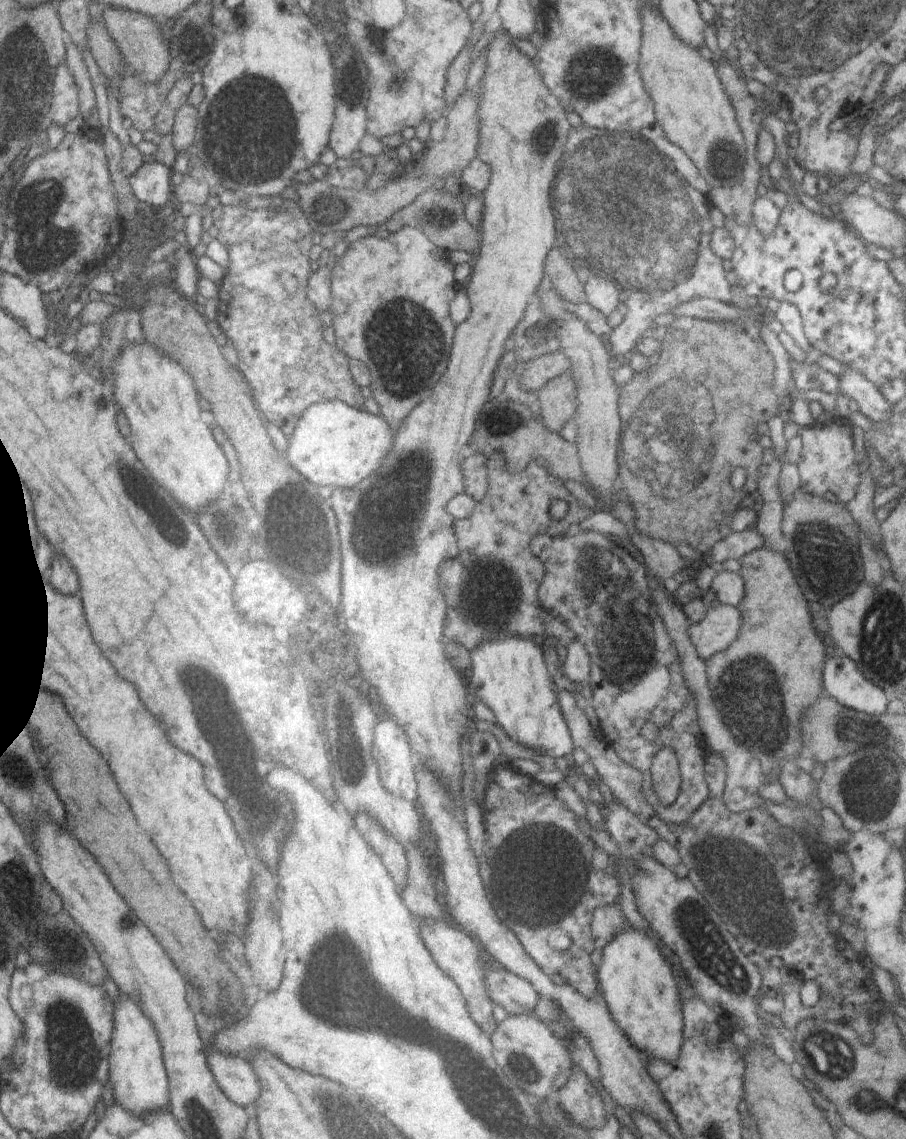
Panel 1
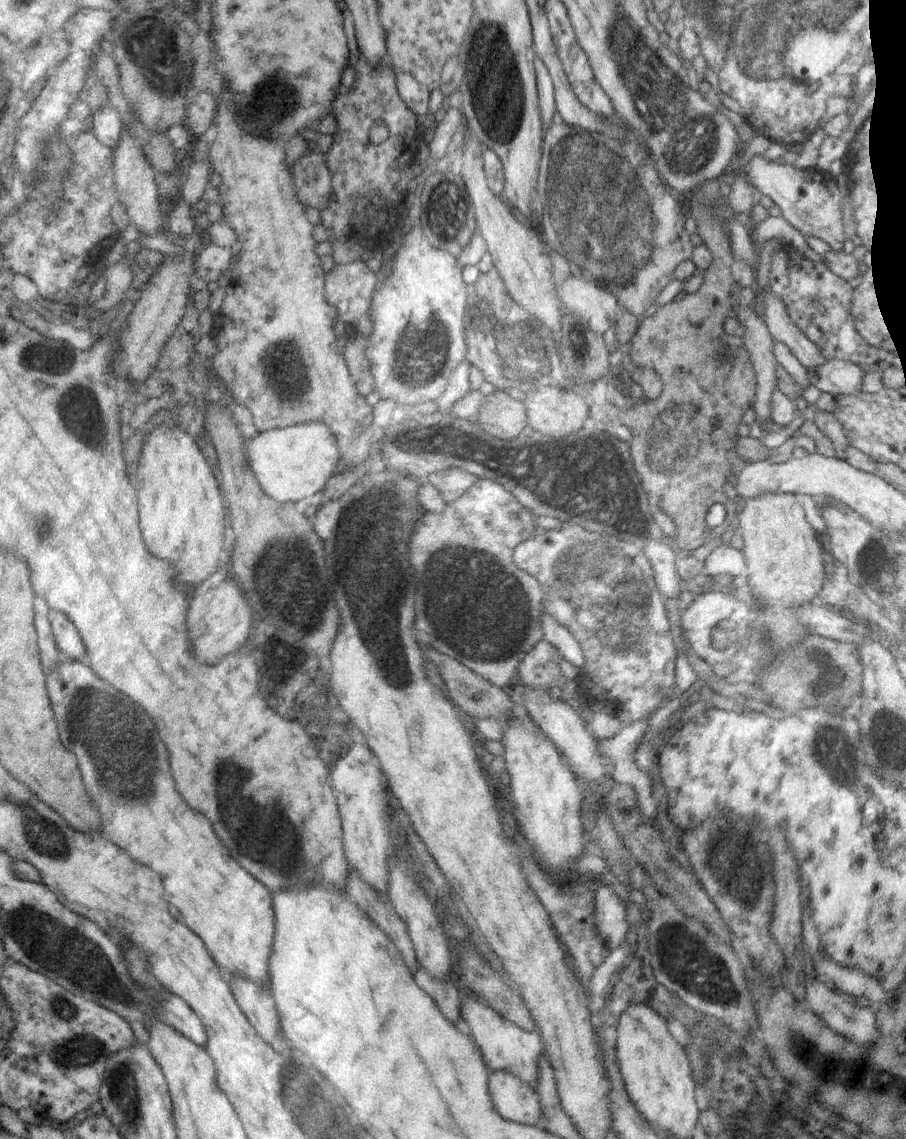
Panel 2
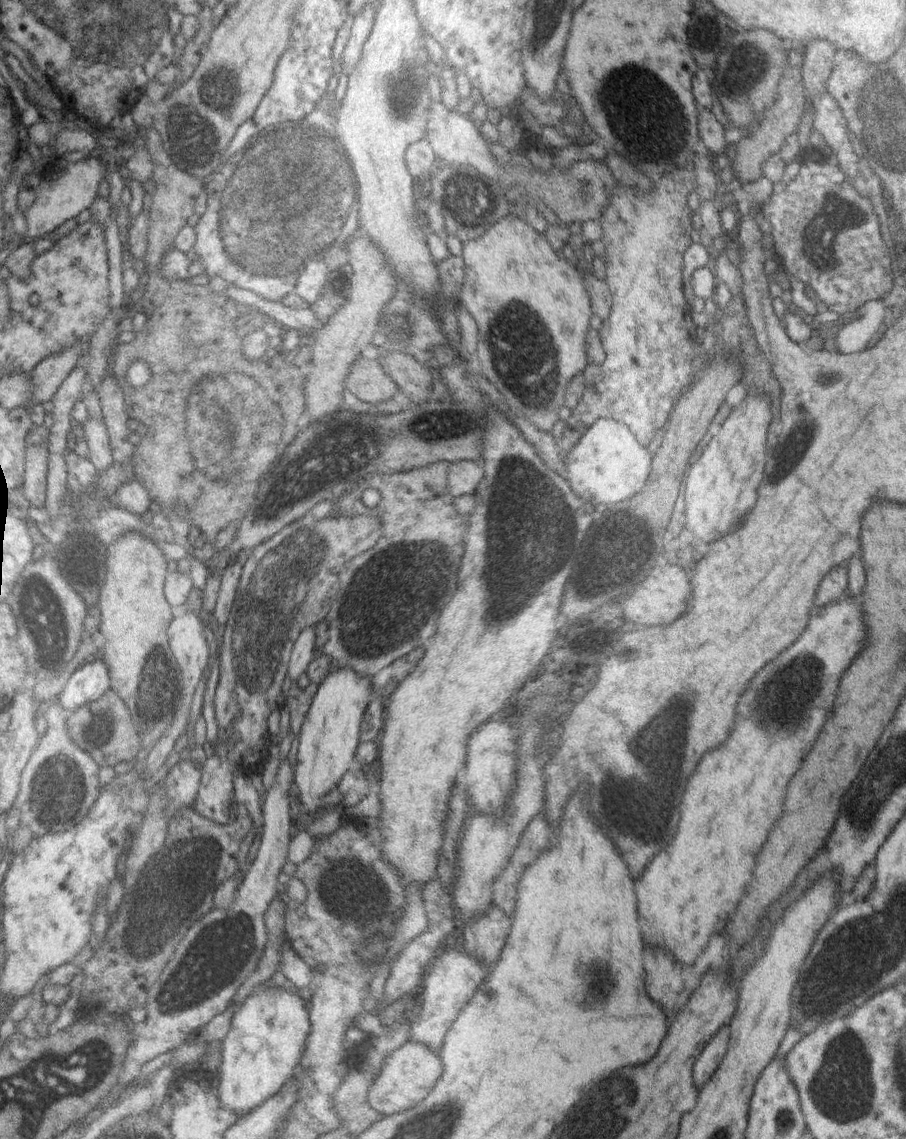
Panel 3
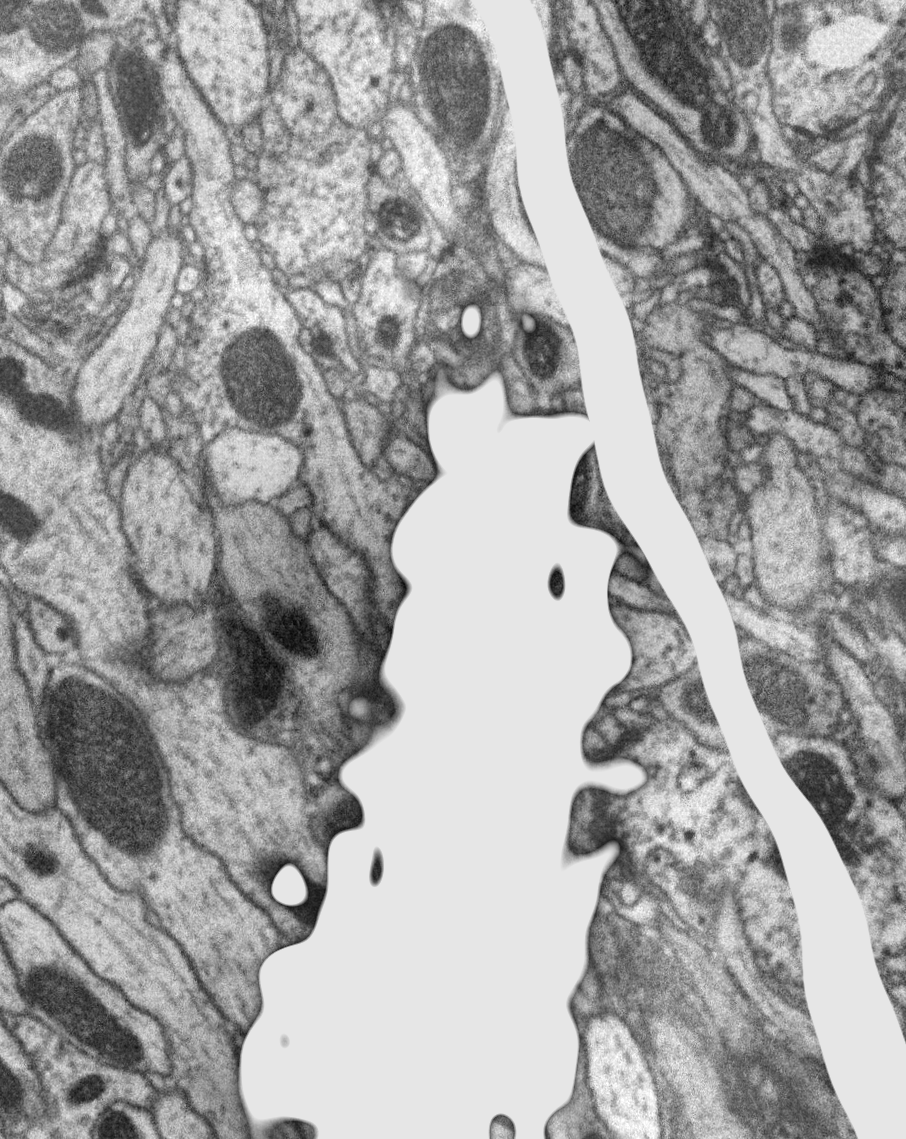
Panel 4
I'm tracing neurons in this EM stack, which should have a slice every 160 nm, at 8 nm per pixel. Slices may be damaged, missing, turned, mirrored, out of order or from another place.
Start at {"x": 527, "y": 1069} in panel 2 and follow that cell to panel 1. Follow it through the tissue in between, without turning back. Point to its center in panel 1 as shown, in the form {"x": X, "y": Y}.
{"x": 451, "y": 952}

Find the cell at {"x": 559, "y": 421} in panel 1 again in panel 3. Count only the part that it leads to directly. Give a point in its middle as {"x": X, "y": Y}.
{"x": 370, "y": 382}

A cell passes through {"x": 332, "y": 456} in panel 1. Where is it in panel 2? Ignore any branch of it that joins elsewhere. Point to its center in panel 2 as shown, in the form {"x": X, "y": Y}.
{"x": 292, "y": 465}

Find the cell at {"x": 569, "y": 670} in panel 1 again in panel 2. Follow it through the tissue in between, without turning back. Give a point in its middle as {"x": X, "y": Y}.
{"x": 554, "y": 634}

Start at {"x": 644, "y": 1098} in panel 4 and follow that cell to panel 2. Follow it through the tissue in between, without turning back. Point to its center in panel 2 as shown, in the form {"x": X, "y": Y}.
{"x": 655, "y": 1073}

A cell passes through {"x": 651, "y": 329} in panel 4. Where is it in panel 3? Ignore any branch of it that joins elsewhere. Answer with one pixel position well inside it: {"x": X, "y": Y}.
{"x": 221, "y": 426}

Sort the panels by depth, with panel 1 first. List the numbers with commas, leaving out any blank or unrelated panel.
1, 3, 2, 4

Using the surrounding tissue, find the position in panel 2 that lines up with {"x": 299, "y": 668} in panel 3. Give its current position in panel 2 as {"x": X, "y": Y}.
{"x": 570, "y": 666}

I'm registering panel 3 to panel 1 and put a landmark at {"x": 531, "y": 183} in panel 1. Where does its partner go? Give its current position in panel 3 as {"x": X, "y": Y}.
{"x": 366, "y": 175}

